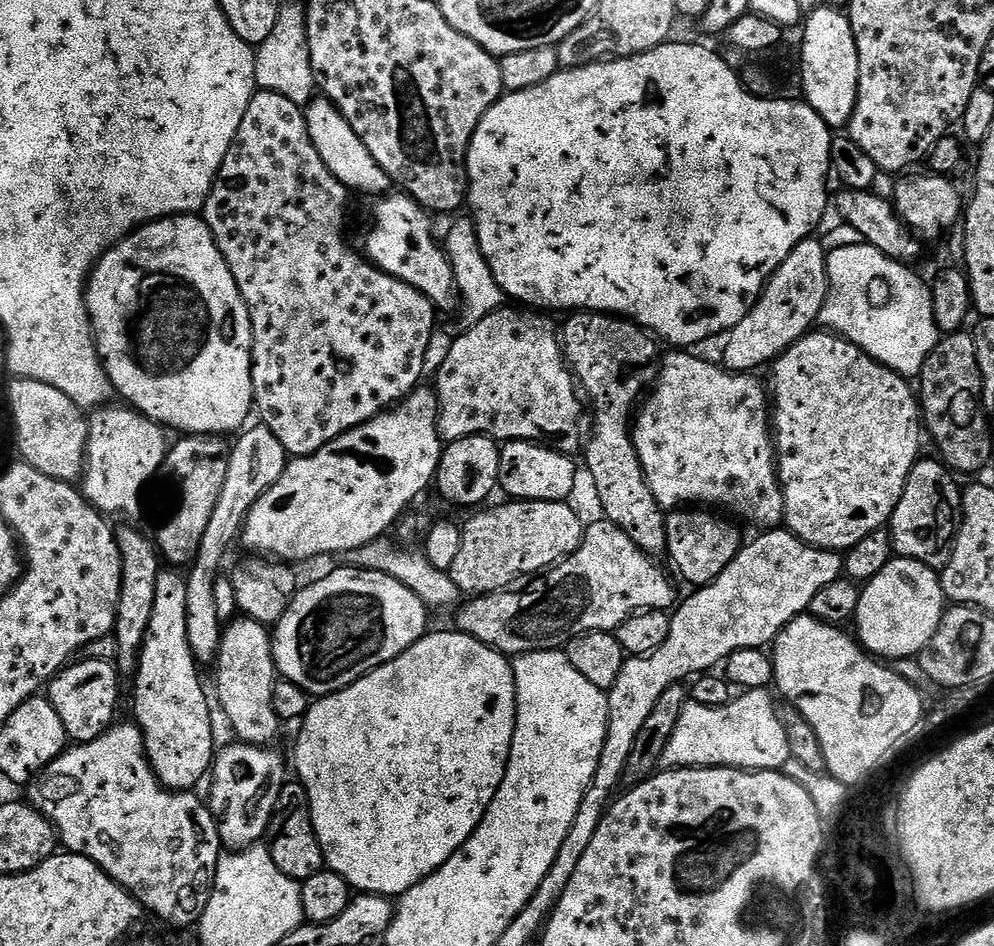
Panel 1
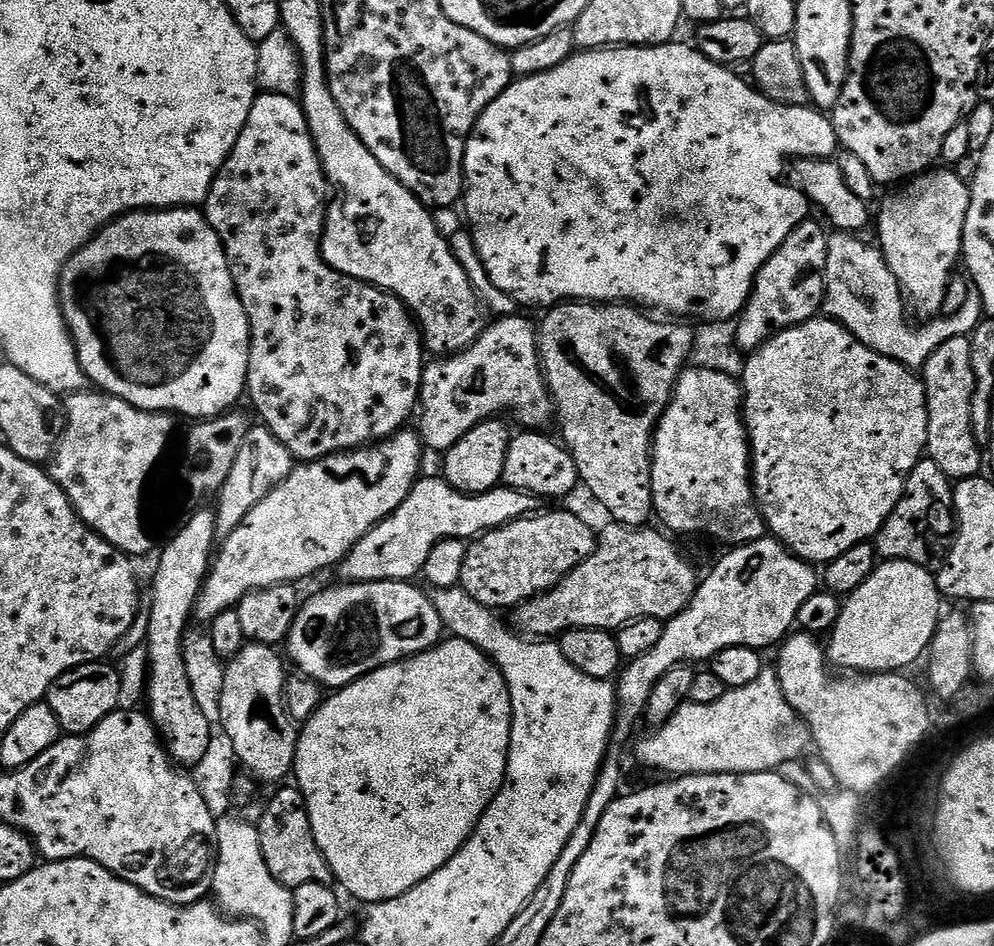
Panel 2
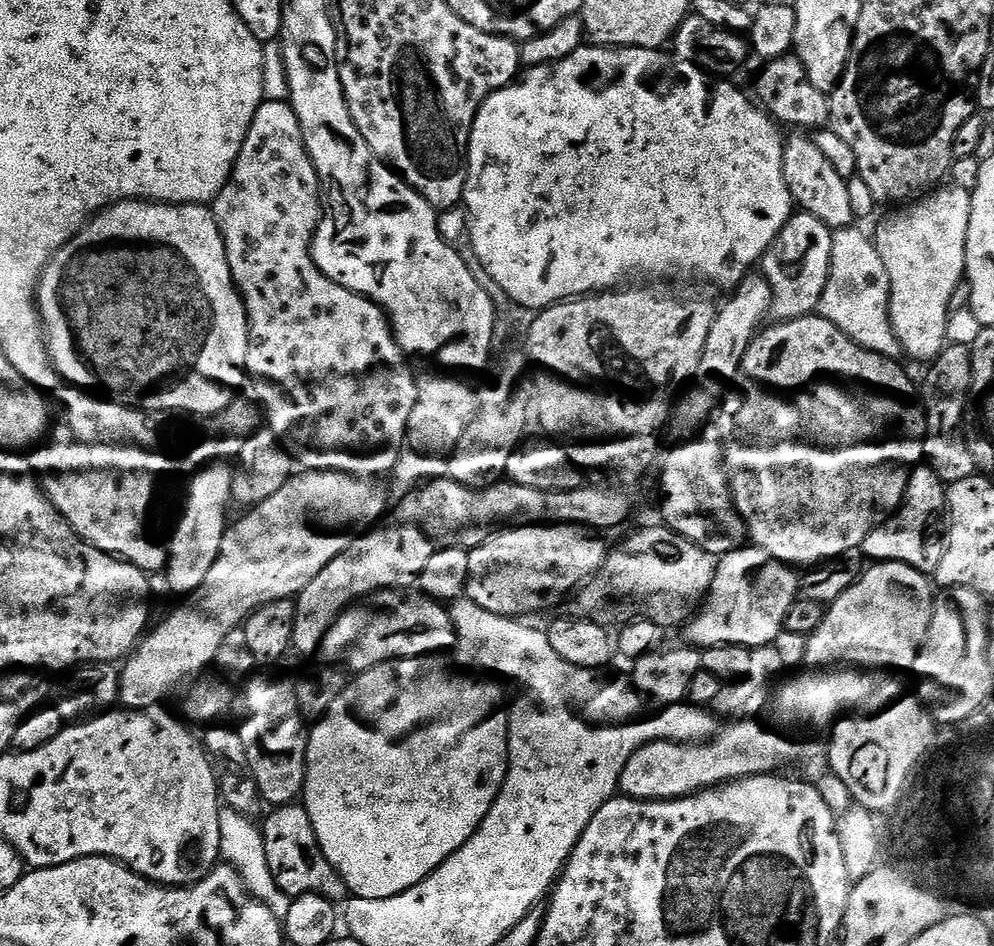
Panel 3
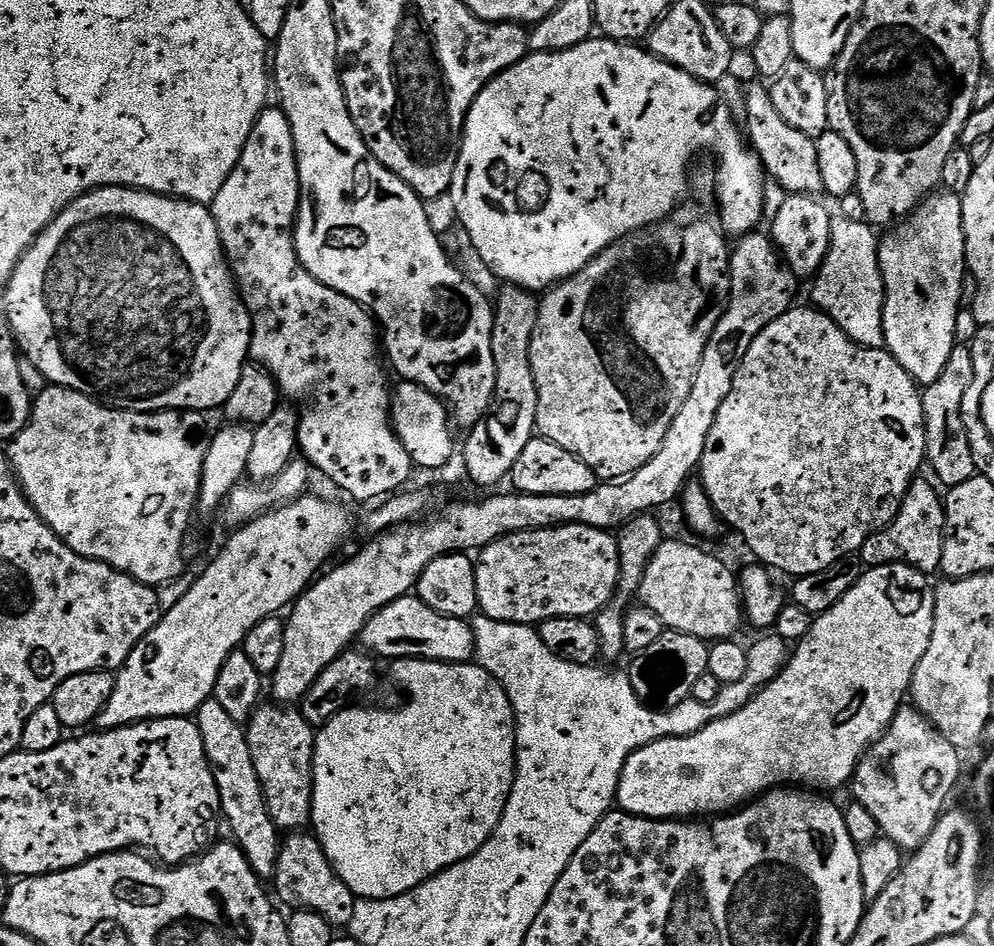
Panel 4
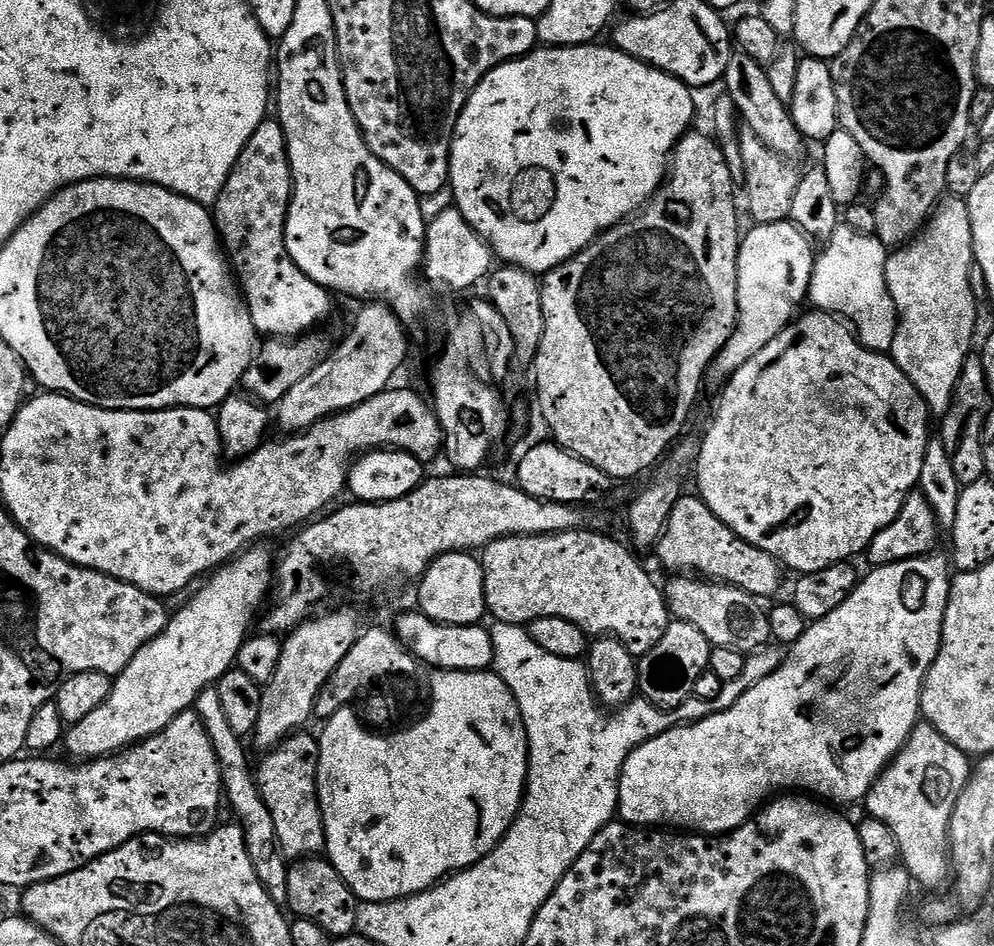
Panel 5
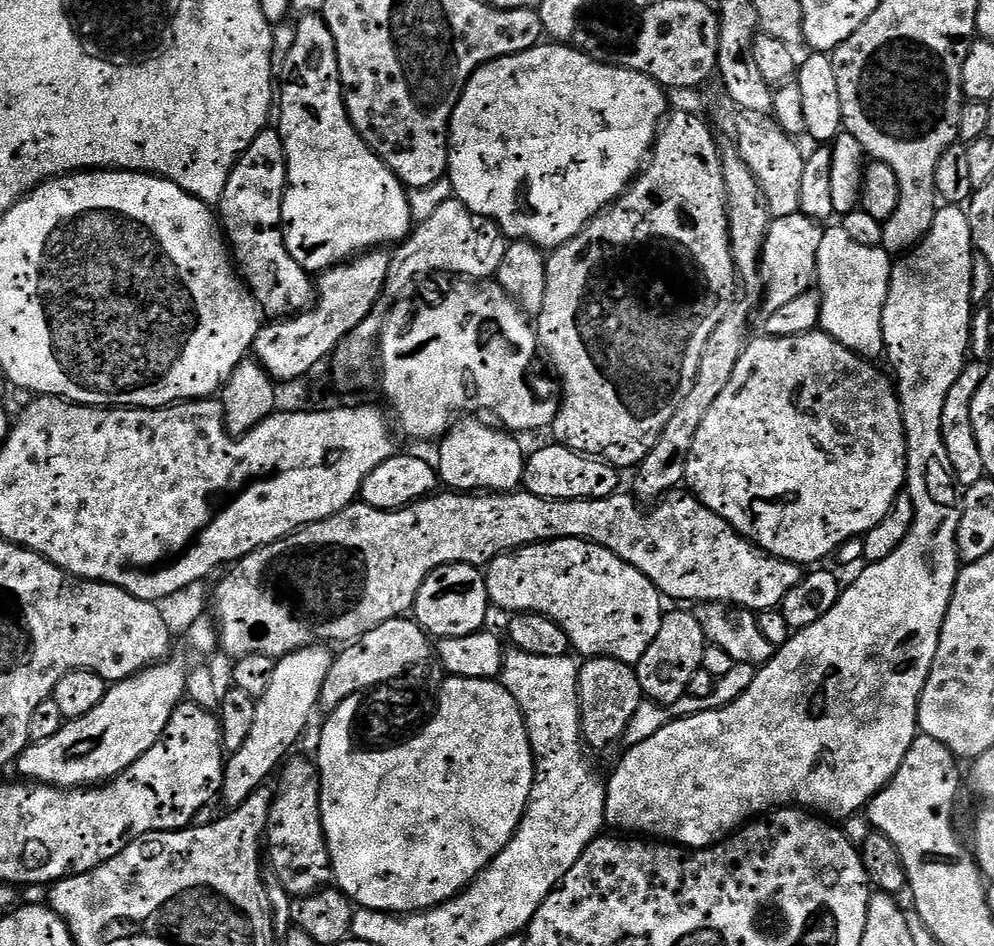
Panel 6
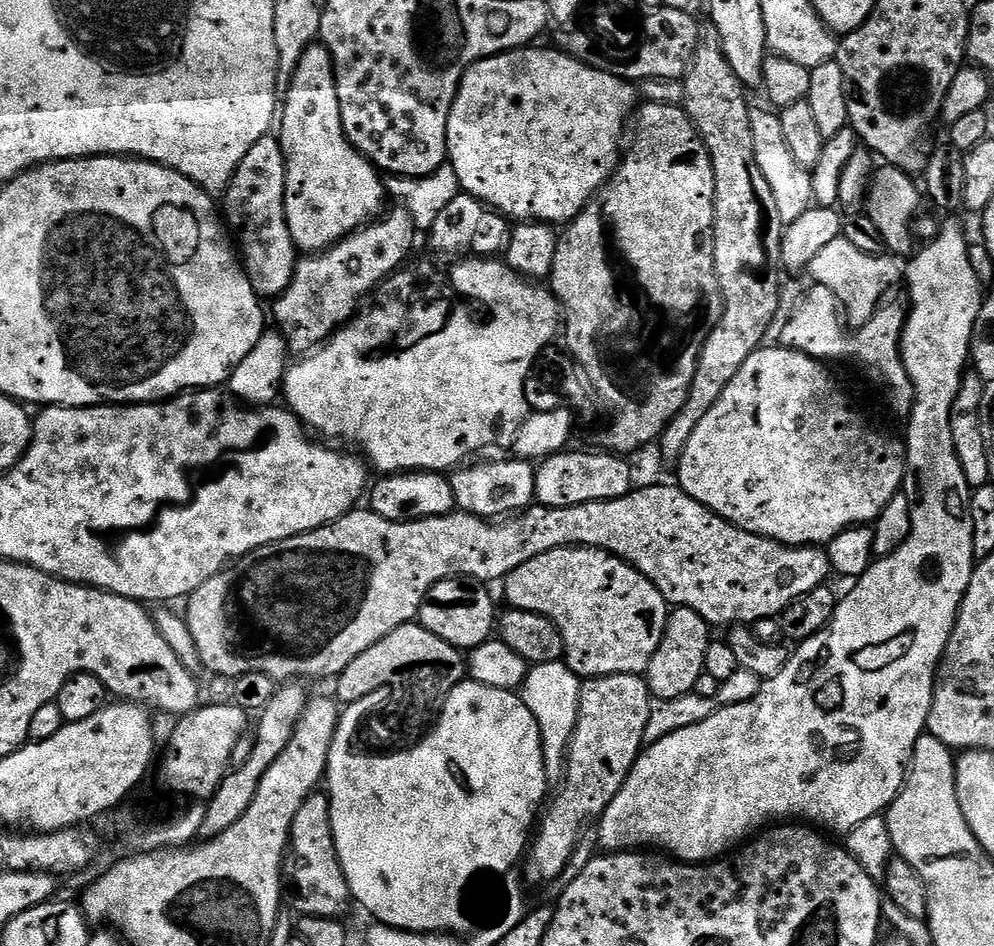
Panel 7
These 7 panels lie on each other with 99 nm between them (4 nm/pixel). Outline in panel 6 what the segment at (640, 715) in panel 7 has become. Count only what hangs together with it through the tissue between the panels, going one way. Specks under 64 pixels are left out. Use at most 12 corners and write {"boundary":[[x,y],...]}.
{"boundary":[[588,658],[578,668],[589,749],[627,737],[645,699],[631,664]]}

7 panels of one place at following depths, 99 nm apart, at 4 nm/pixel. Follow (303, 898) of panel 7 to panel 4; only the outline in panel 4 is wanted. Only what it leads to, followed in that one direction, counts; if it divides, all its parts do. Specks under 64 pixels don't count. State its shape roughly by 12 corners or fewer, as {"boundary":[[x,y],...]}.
{"boundary":[[292,706],[246,725],[270,818],[312,823],[317,729]]}

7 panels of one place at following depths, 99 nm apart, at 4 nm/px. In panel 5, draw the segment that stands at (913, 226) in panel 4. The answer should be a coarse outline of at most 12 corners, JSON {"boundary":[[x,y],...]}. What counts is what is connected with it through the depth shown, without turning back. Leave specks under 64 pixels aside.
{"boundary":[[941,199],[886,262],[890,355],[951,403],[973,262],[968,202]]}

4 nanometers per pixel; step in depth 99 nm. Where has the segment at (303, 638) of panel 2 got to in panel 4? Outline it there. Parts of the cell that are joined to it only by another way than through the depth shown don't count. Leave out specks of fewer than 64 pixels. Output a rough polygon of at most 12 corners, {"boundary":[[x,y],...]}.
{"boundary":[[415,594],[364,623],[363,647],[388,662],[466,664],[468,620],[439,616]]}

